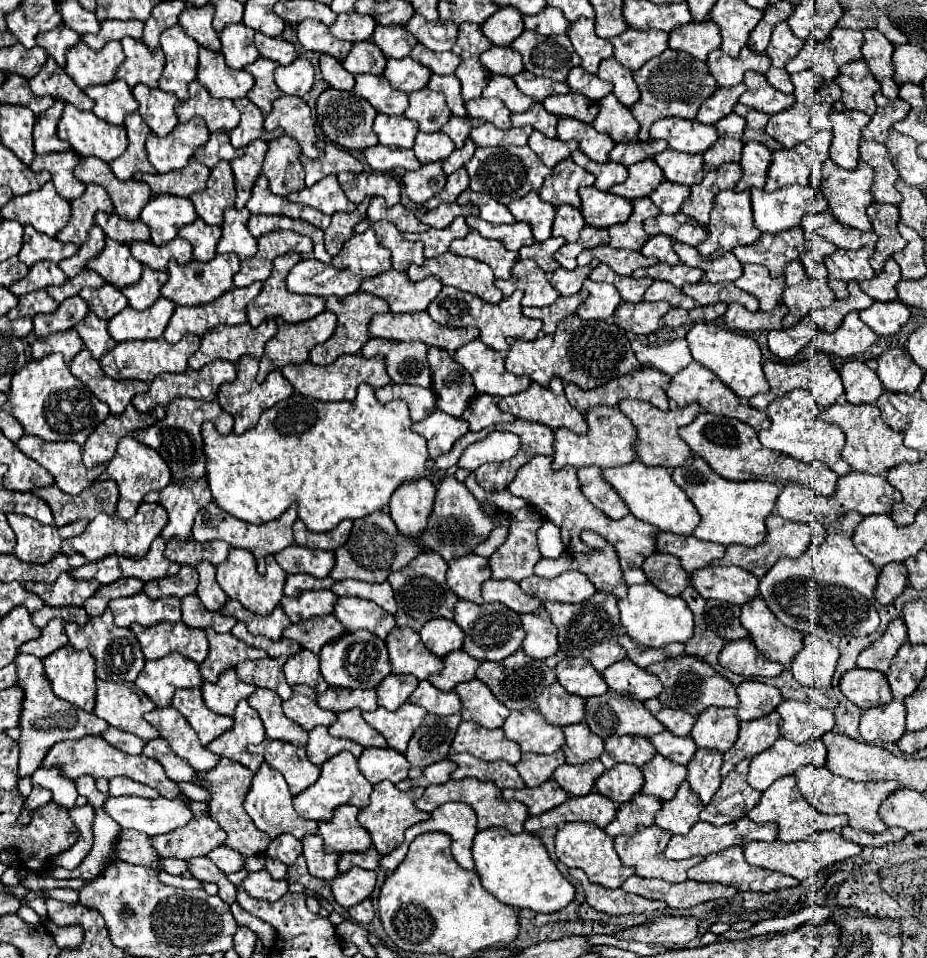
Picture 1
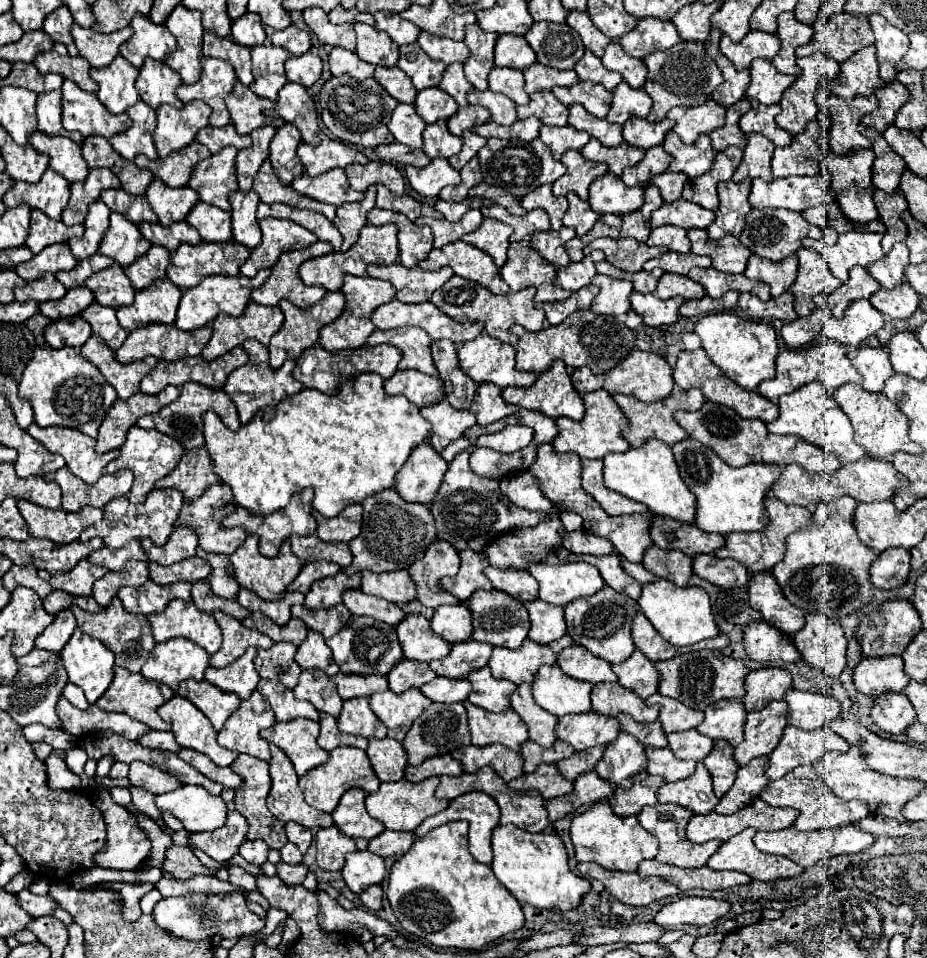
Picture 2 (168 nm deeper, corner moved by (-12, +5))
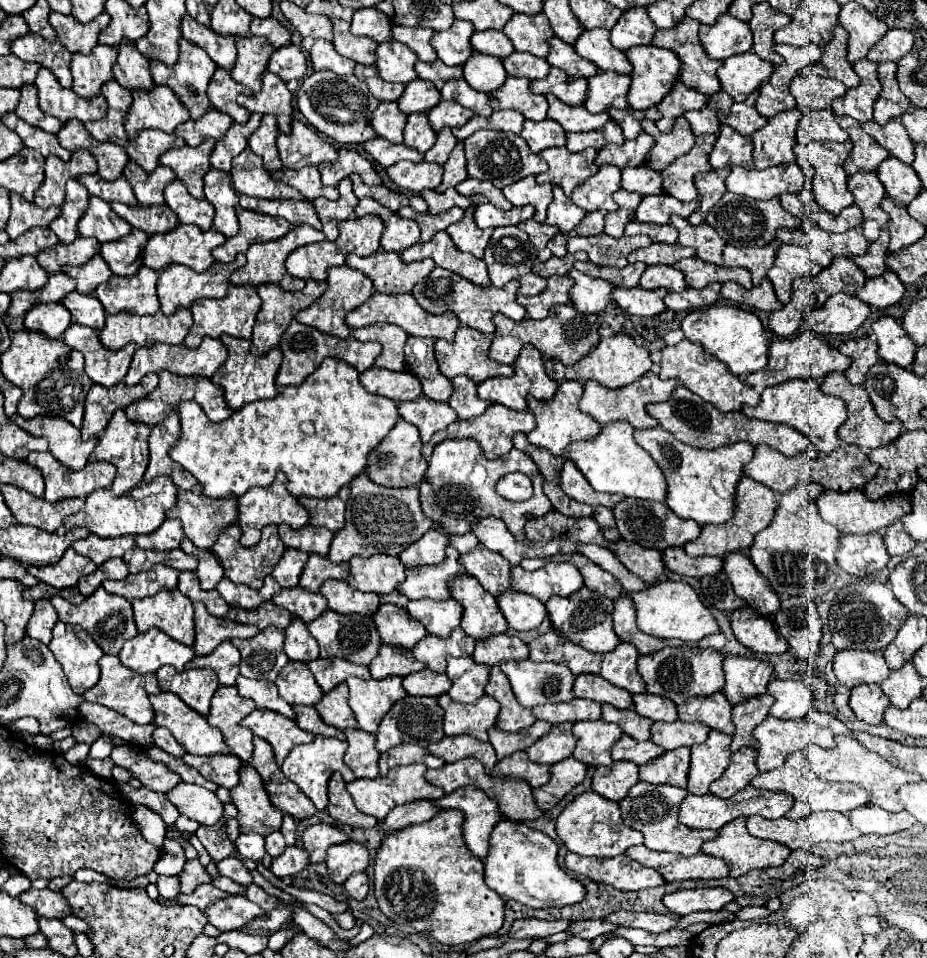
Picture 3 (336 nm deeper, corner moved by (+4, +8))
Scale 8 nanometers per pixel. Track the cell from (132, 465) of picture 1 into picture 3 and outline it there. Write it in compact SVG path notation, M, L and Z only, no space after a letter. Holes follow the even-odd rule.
M116 409L112 419L108 421L108 427L104 429L104 435L100 437L96 449L90 453L90 461L108 461L108 463L116 465L118 473L112 483L114 495L124 495L142 481L142 475L148 465L148 427L150 425L130 421L126 417L124 409Z

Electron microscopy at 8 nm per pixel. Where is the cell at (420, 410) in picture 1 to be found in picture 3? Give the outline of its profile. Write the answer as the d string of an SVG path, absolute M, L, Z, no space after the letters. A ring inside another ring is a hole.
M370 367L368 371L360 373L360 383L370 393L388 397L396 403L412 401L412 399L418 399L422 395L418 379L414 375L408 375L408 371L394 373L394 371L388 371L388 369Z

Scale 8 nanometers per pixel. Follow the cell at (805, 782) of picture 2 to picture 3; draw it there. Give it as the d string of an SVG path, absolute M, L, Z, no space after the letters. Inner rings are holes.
M802 751L788 755L788 759L784 761L782 767L756 775L752 779L752 785L758 789L784 791L784 793L792 795L794 807L786 813L788 819L802 819L802 817L808 817L810 813L816 813L816 811L840 811L840 813L848 815L852 809L870 801L870 793L856 783L834 783L834 781L824 781L818 775L814 775L806 763L806 757Z

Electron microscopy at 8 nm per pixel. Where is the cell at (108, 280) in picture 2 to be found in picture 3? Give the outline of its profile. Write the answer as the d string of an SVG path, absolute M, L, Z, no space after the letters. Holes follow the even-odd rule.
M98 253L92 259L88 259L84 265L80 265L80 267L66 265L62 271L68 273L76 281L76 291L84 293L84 295L94 293L94 289L100 283L104 283L112 277L110 267L104 263L104 259Z

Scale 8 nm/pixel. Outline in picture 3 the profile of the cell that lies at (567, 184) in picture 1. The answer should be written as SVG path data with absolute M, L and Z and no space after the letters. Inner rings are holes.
M552 147L552 149L544 149L540 151L540 157L548 163L548 171L546 173L540 173L536 177L538 183L552 183L552 185L560 185L564 189L564 193L570 197L574 193L574 189L578 185L582 185L590 175L594 175L598 171L598 165L594 163L596 159L596 149L584 149L580 153L570 153L568 149L564 147Z

